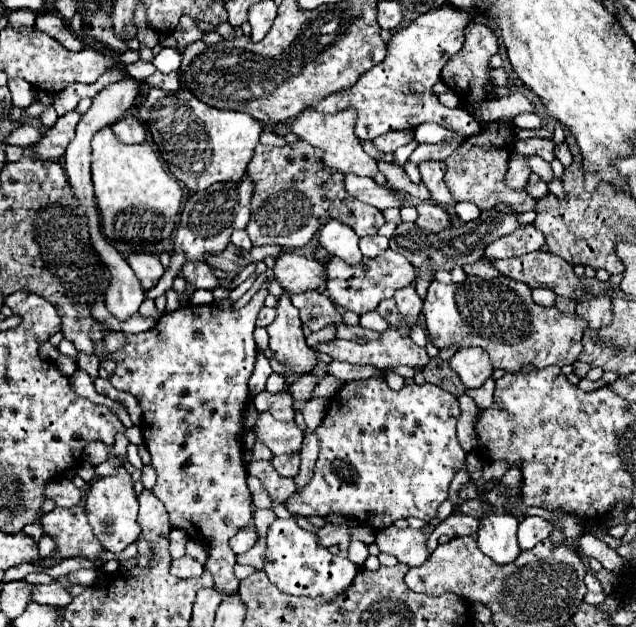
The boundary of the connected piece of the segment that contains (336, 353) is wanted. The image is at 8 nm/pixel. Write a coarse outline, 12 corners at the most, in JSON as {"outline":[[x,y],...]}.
{"outline":[[400,328],[358,344],[330,340],[316,346],[334,360],[388,368],[426,366],[426,348]]}

